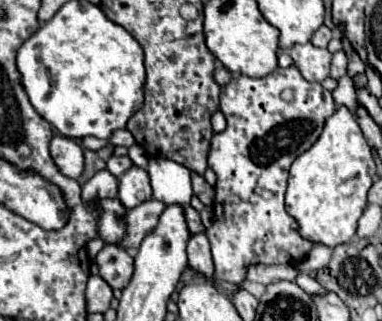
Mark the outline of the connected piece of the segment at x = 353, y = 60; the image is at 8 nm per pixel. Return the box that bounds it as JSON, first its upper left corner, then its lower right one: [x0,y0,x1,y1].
[337,24,365,76]

